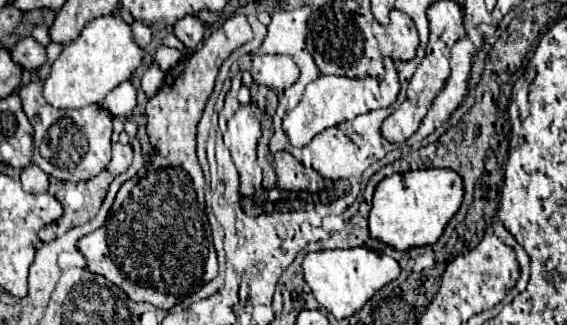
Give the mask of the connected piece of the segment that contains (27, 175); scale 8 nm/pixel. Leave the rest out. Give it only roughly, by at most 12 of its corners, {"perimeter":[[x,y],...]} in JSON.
{"perimeter":[[29,164],[21,172],[25,192],[47,192],[47,174]]}

